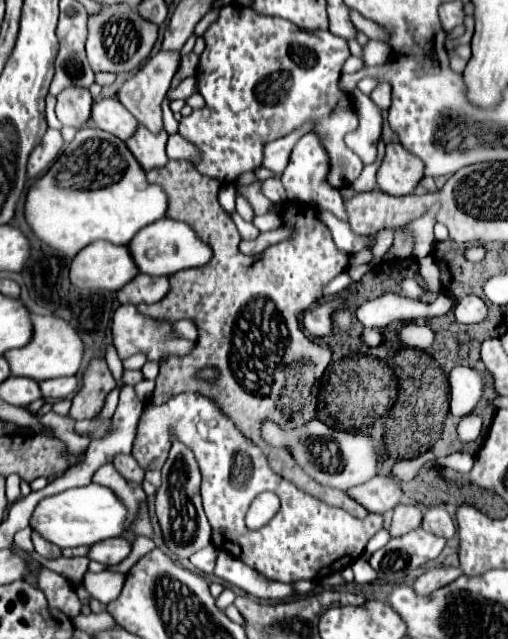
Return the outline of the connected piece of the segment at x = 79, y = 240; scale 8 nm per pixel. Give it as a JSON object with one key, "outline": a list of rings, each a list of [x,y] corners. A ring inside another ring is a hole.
{"outline":[[[83,128],[61,152],[59,160],[55,160],[49,172],[29,188],[25,202],[25,220],[45,244],[67,256],[75,256],[95,240],[129,244],[141,228],[157,222],[159,218],[165,218],[167,206],[169,202],[165,190],[159,184],[147,182],[145,170],[139,168],[139,162],[135,162],[135,156],[127,150],[127,144],[123,140],[97,128]]]}

